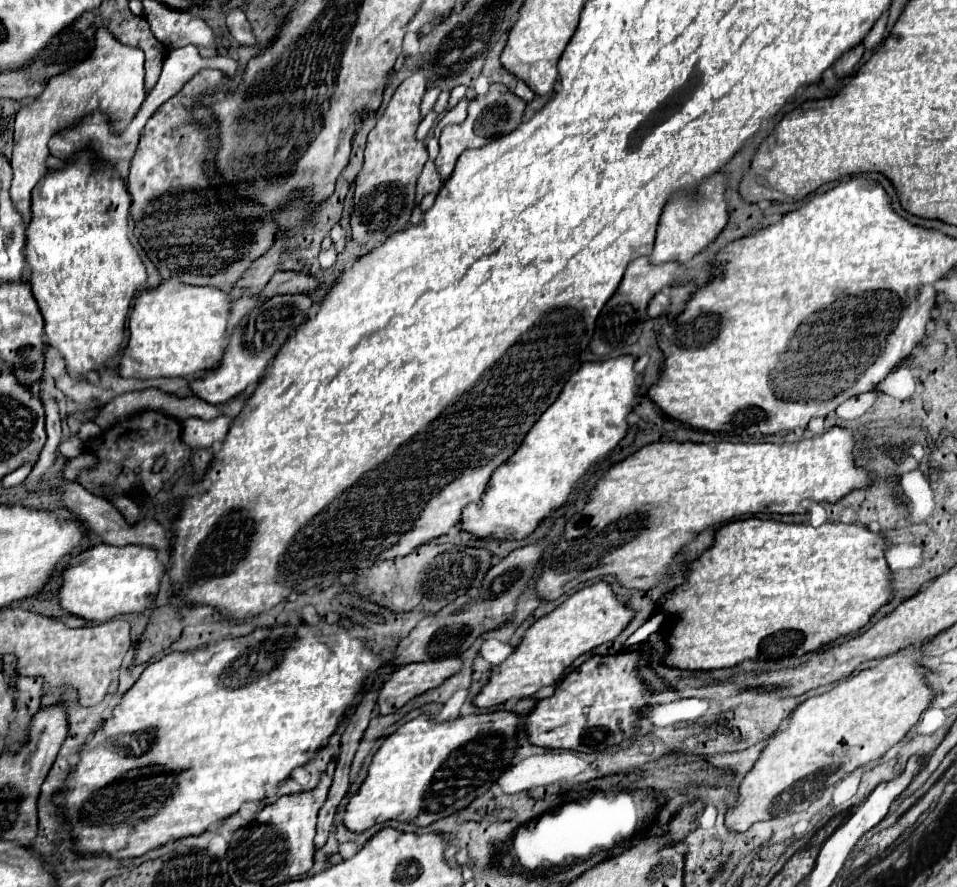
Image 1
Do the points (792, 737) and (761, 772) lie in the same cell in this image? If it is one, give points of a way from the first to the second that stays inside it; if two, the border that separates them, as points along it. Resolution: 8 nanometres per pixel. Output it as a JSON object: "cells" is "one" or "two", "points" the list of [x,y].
{"cells":"one","points":[[774,753]]}

